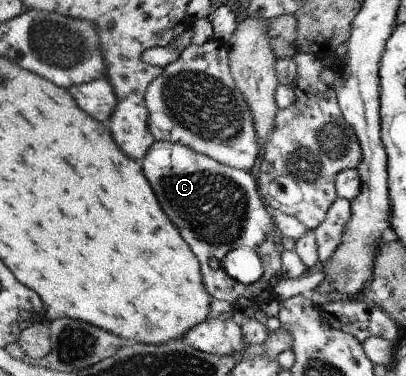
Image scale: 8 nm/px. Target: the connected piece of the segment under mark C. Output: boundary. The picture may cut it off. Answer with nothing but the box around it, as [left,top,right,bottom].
[143,141,283,312]

